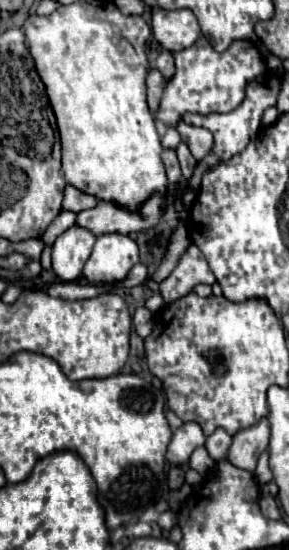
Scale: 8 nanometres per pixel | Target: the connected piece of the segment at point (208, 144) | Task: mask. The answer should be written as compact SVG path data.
M183 120L177 124L177 132L181 136L181 142L189 146L191 154L201 160L211 148L213 148L213 136L209 130L205 128L197 128L197 126L189 126Z

